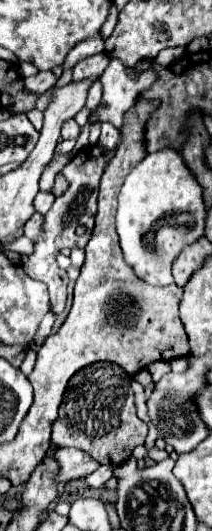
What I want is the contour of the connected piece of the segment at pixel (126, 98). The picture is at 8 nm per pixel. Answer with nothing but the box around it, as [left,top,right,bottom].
[89,59,155,129]

